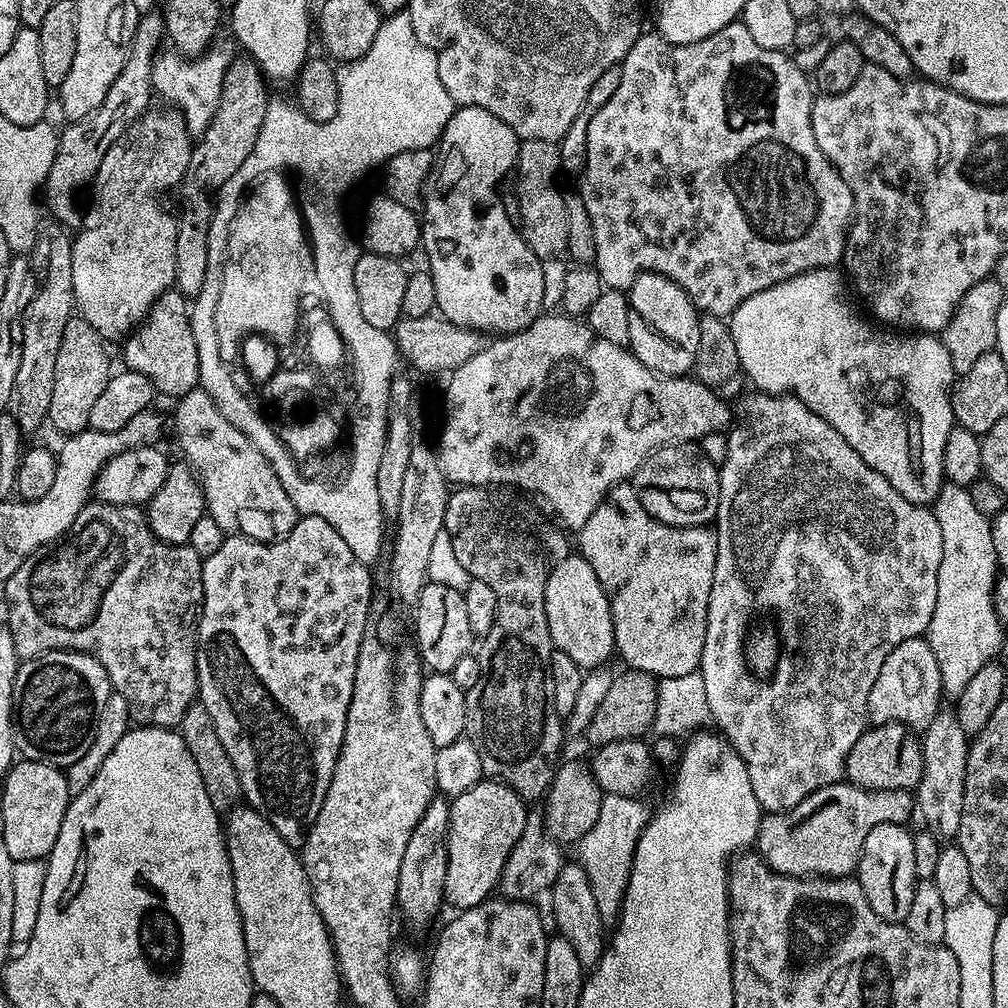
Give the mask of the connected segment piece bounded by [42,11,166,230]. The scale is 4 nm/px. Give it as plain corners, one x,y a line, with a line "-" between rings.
159,11
141,15
138,26
134,30
132,44
128,48
128,57
114,78
114,86
102,98
102,106
86,118
73,120
67,125
65,132
59,133
56,142
54,162
48,171
48,178
42,188
42,196
48,199
48,208
52,211
51,219
64,225
69,230
76,230
82,224
82,207
80,208
80,191
95,181
98,166
102,166
102,158
106,158
106,150
128,129
132,121
149,111
151,100
154,100
152,87
152,61
158,55
158,49
165,39
164,18

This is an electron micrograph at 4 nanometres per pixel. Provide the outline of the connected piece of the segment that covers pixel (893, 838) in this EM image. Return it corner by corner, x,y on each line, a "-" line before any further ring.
902,824
874,826
874,830
866,834
866,842
860,855
858,879
862,890
866,890
866,899
869,900
874,914
878,914
878,918
889,920
891,924
904,921
916,889
913,833
907,832
908,830

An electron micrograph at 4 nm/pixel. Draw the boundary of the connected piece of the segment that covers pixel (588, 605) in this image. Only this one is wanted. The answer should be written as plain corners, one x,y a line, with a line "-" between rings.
569,554
550,574
546,582
546,622
550,626
550,638
555,651
574,658
574,662
582,670
591,670
607,663
608,658
616,652
616,639
614,638
614,622
608,595
602,590
602,582
598,582
598,574
590,567
590,562
579,554

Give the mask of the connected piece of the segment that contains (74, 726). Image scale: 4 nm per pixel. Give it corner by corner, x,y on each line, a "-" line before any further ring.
45,652
33,660
21,663
14,678
14,723
16,726
16,750
23,759
46,762
55,768
66,770
86,750
90,750
92,735
98,722
98,714
110,698
112,683
102,665
87,652

